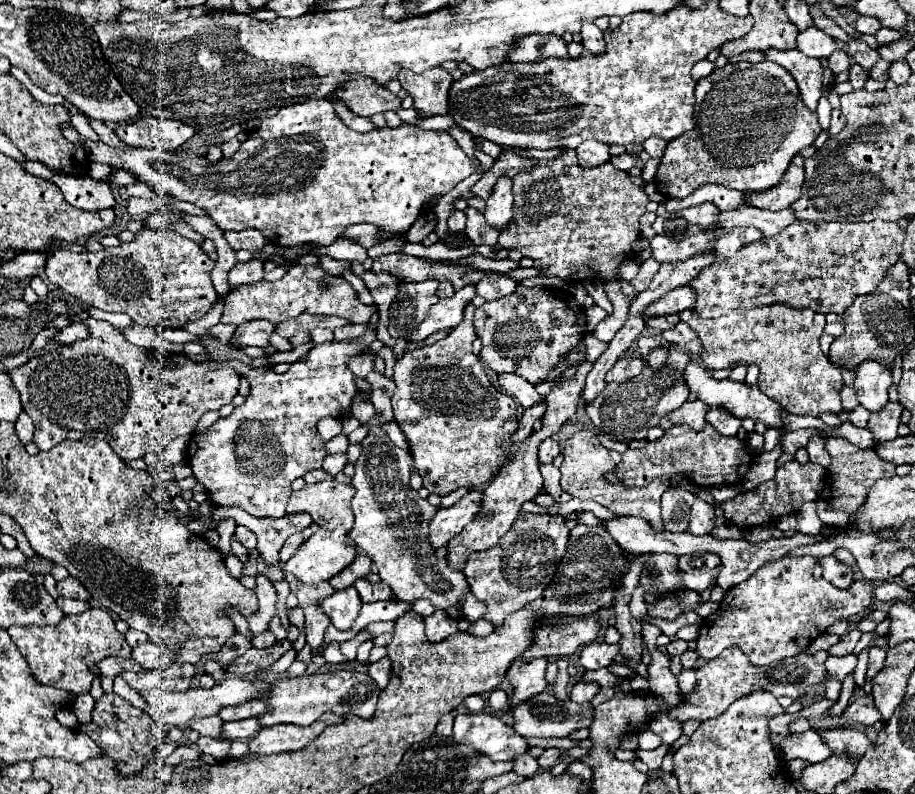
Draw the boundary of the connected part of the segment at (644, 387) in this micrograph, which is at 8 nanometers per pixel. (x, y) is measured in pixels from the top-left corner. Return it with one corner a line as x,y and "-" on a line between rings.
668,348
668,360
664,368
654,370
648,364
644,364
644,370
636,378
624,384
606,384
604,392
600,392
600,396
592,404
584,406
590,422
598,426
604,434
608,434
612,440
630,442
646,438
648,428
658,426
664,414
680,408
688,400
690,390
684,382
684,370
688,362
688,354

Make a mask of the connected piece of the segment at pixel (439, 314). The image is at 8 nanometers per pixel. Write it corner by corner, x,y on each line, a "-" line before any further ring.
464,286
452,298
444,298
438,304
434,304
434,308
428,312
424,322
418,326
416,332
412,332
406,338
406,342
420,342
438,330
448,330
458,326
464,316
464,304
468,304
474,298
474,294
476,294
474,286

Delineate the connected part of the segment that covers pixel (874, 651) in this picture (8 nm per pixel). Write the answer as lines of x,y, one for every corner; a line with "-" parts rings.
870,648
870,666
868,666
868,672
866,672
866,678
872,680
876,676
876,672
880,672
880,664
884,664
884,656
886,656
886,650
882,648

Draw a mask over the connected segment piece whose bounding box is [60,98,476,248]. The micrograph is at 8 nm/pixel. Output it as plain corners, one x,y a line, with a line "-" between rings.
306,100
280,108
276,116
264,118
260,126
248,134
240,152
210,164
196,152
164,152
156,148
112,148
104,142
84,138
72,124
60,124
62,136
84,148
90,162
100,162
110,168
122,168
144,182
160,196
192,202
206,210
220,230
260,230
276,246
298,246
314,242
320,246
332,244
352,224
376,224
382,228
382,238
404,234
424,210
424,200
448,194
456,184
476,170
476,160
468,158
458,142
442,130
420,130
412,124
400,128
380,128
360,134
350,130
334,112
332,102

